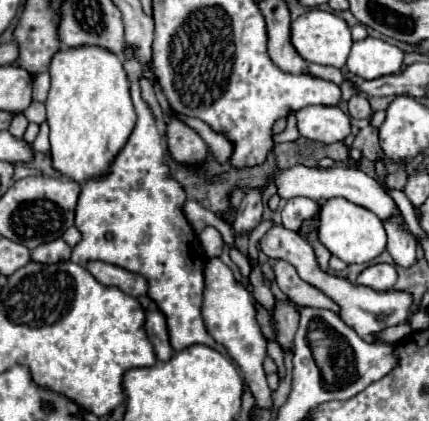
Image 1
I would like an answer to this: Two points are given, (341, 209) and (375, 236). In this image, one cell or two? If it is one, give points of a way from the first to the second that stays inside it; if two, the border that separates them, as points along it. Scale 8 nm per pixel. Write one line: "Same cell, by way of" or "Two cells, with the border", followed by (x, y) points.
Same cell, by way of (359, 222)

